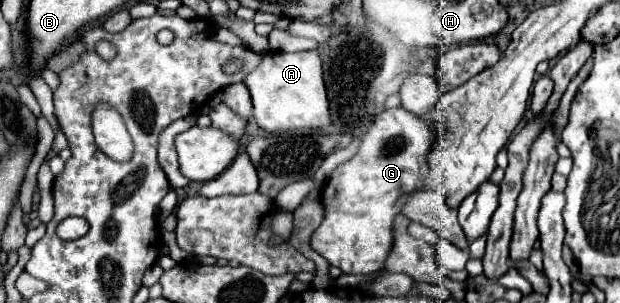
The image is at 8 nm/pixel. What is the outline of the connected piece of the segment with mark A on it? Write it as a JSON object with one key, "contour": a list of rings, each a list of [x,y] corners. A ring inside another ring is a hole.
{"contour":[[[317,51],[301,53],[267,53],[261,65],[245,81],[253,99],[253,117],[267,133],[295,129],[325,129],[329,119],[329,101],[323,83],[323,69]]]}

